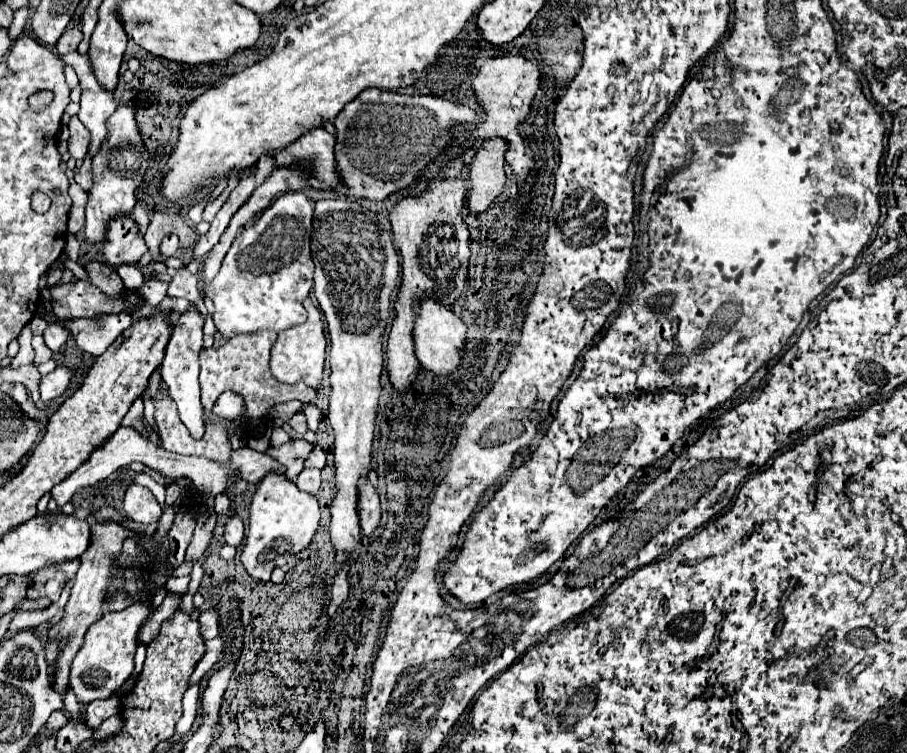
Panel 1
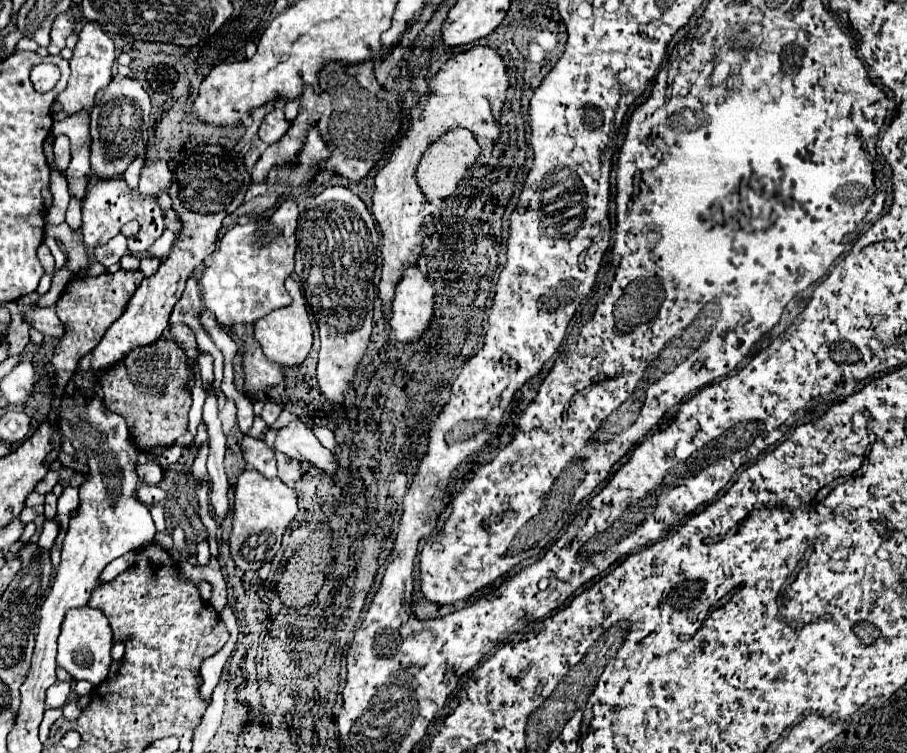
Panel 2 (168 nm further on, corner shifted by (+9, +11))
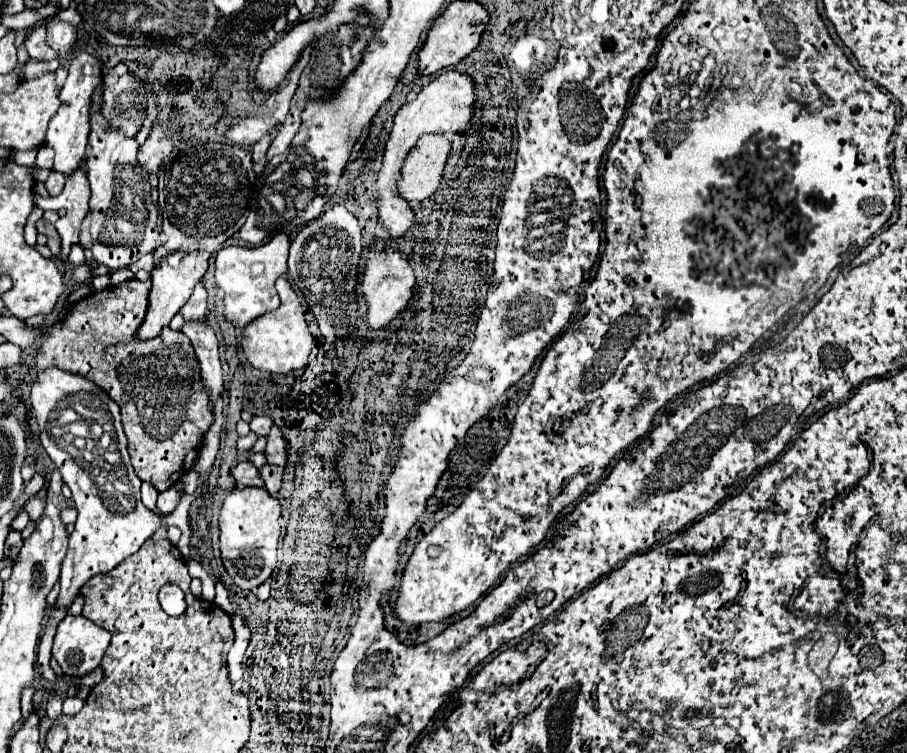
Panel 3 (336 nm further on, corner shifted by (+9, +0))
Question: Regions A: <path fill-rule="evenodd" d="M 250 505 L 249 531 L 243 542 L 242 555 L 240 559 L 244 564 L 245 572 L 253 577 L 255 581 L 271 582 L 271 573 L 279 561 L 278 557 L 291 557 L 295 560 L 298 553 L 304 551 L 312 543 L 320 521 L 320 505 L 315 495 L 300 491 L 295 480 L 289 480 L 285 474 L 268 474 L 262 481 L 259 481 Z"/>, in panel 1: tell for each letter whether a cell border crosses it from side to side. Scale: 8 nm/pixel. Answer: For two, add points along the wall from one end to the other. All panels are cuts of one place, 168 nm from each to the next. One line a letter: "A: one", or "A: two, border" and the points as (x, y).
A: one

